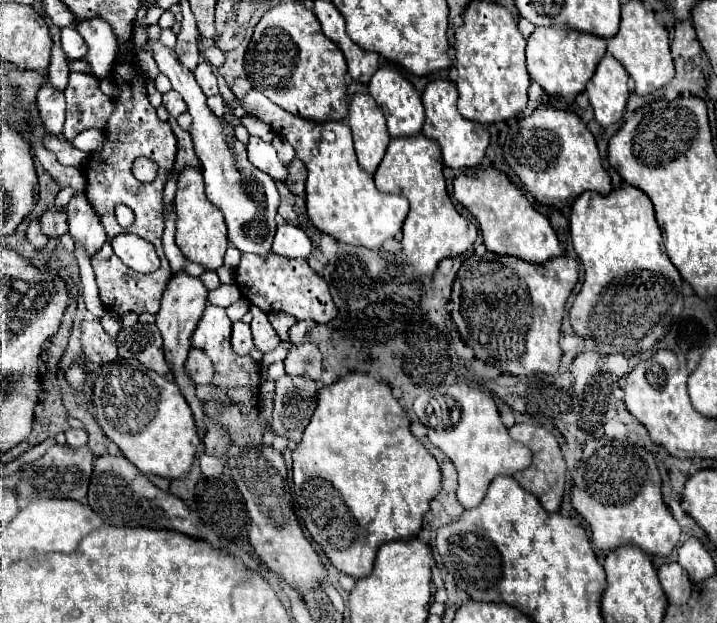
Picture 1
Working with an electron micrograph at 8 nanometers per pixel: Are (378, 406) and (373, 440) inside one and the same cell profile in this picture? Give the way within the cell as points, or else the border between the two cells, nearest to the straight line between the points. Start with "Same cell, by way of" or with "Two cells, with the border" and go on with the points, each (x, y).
Same cell, by way of (373, 422)

